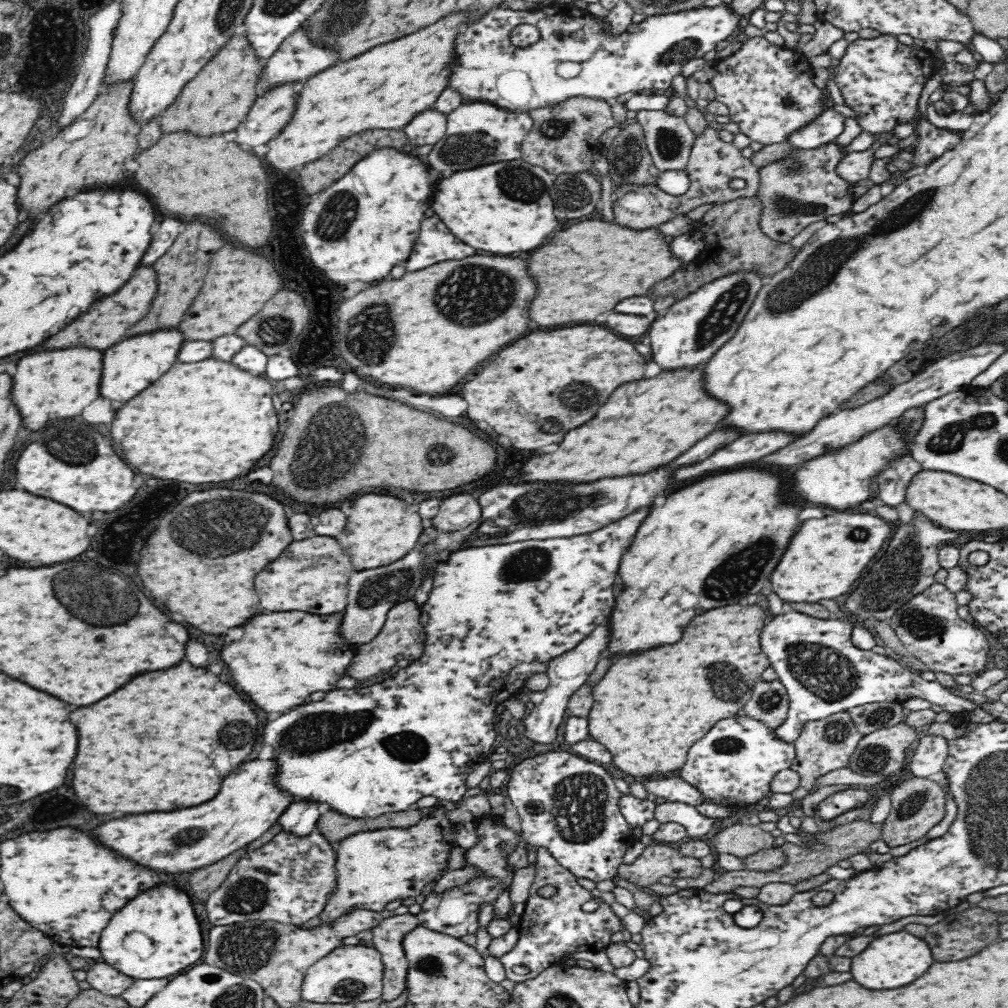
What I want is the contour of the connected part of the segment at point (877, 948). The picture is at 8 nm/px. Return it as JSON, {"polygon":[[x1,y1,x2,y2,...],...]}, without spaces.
{"polygon":[[894,932,876,938,862,954,852,958,852,976,864,988,890,990,890,988,908,986,910,982,920,978,930,966,932,966,932,954,930,954,930,946,924,940,908,932]]}

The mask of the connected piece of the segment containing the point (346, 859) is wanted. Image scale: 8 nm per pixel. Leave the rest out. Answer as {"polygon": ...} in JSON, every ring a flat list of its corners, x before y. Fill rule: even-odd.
{"polygon":[[440,809,410,828,386,828,344,838,338,852,335,851,336,887,319,915,322,922,332,924,351,909,380,913,394,900,418,898,422,902,422,894,430,890,430,882,443,876,448,852,456,845,452,835,454,825]]}

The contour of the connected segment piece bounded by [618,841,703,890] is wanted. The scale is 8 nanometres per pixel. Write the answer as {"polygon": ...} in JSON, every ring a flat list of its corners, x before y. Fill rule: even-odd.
{"polygon":[[646,841,642,855,632,864,621,864,618,875,644,890,649,890,663,876,672,879,695,878,702,870,700,859,682,856,678,853,677,846]]}

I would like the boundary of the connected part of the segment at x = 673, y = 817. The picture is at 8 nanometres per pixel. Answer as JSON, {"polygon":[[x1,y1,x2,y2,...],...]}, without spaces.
{"polygon":[[666,802,655,806,654,818,660,823,678,823,684,826,686,840,698,839,710,832,713,818,698,813,697,807,684,803]]}

